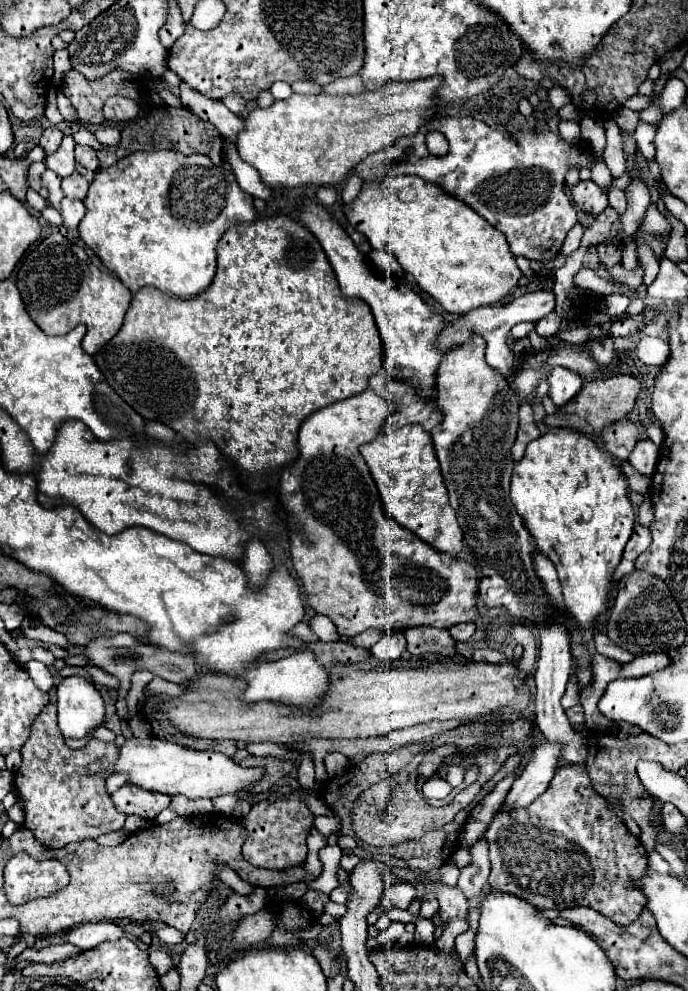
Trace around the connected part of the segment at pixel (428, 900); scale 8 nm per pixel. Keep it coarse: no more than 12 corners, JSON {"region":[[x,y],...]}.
{"region":[[424,897],[420,903],[420,917],[432,919],[438,913],[438,901]]}

